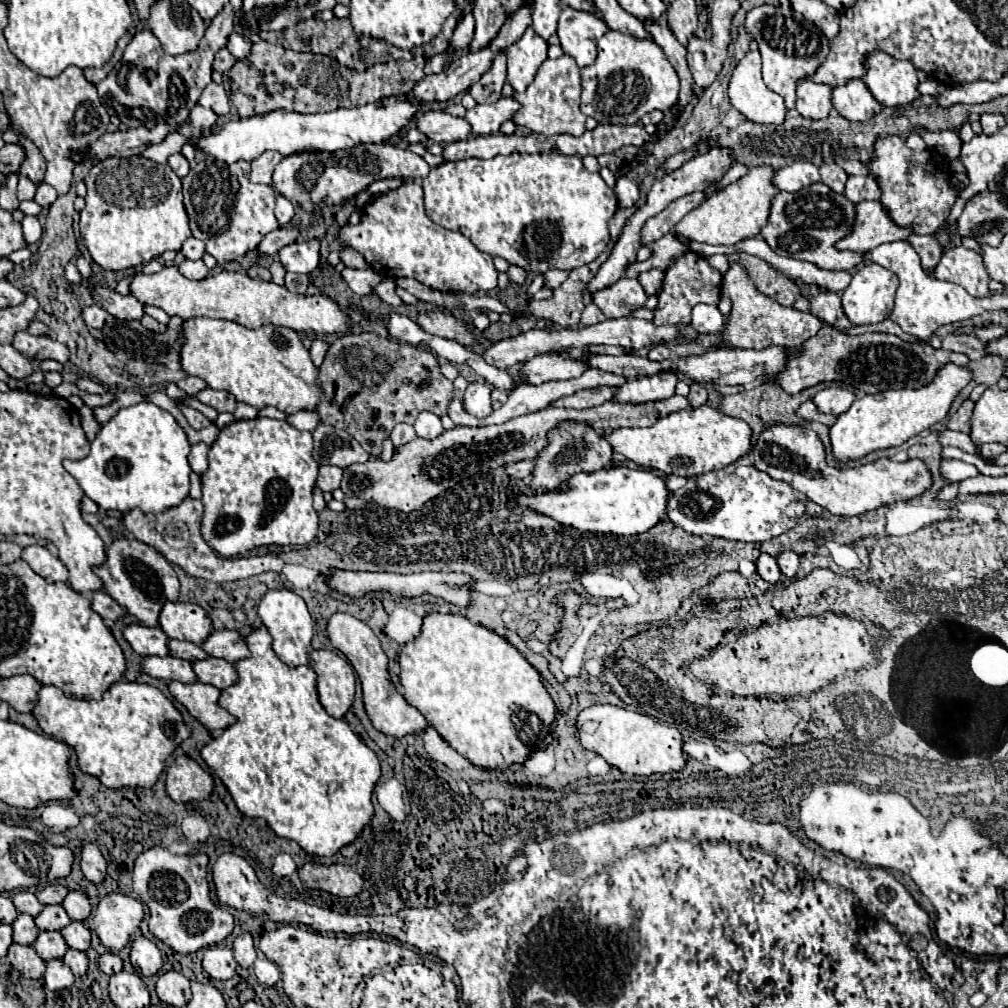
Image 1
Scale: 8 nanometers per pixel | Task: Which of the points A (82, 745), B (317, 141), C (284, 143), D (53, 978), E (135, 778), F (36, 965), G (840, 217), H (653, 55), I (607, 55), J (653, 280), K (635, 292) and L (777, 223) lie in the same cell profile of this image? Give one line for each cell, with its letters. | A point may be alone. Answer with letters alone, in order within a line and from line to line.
A E
B C
D
F
G L
H I
J
K

